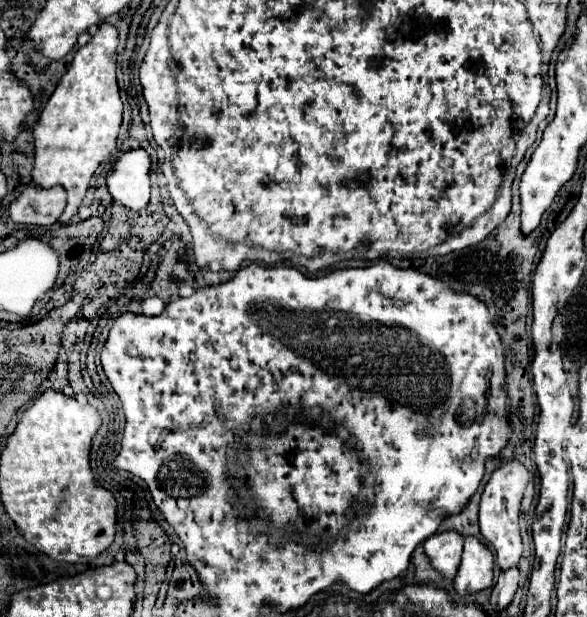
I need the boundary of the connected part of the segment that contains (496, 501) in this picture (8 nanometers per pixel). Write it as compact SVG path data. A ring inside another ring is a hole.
M508 461L498 471L492 473L490 483L486 485L482 499L480 499L480 533L484 541L494 549L500 571L508 571L516 567L522 557L518 515L520 515L520 501L522 501L526 483L528 483L528 471L524 469L524 465L518 461Z

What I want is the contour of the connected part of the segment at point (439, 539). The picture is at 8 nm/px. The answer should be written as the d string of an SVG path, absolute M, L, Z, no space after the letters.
M436 533L424 543L424 553L430 559L432 567L448 581L454 581L456 571L462 559L462 543L464 539L454 533Z

